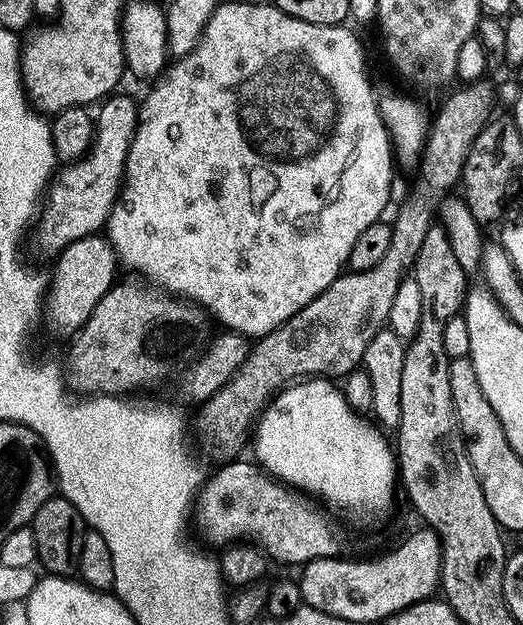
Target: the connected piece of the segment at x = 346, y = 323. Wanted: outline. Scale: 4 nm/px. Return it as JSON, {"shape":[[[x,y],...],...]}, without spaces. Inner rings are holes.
{"shape":[[[488,79],[469,81],[459,87],[451,90],[453,93],[441,103],[436,117],[434,113],[431,118],[424,152],[418,162],[418,181],[401,203],[396,221],[391,222],[392,242],[381,261],[372,270],[348,271],[336,277],[302,311],[259,338],[249,348],[242,367],[199,406],[196,429],[200,432],[200,445],[210,460],[215,463],[237,460],[243,454],[240,452],[244,444],[247,441],[249,444],[260,414],[280,390],[301,379],[344,379],[361,368],[370,339],[388,325],[390,303],[394,303],[398,287],[416,264],[418,247],[426,240],[426,231],[434,223],[440,202],[455,190],[452,189],[455,185],[457,188],[461,184],[466,155],[493,116],[496,93]]]}

